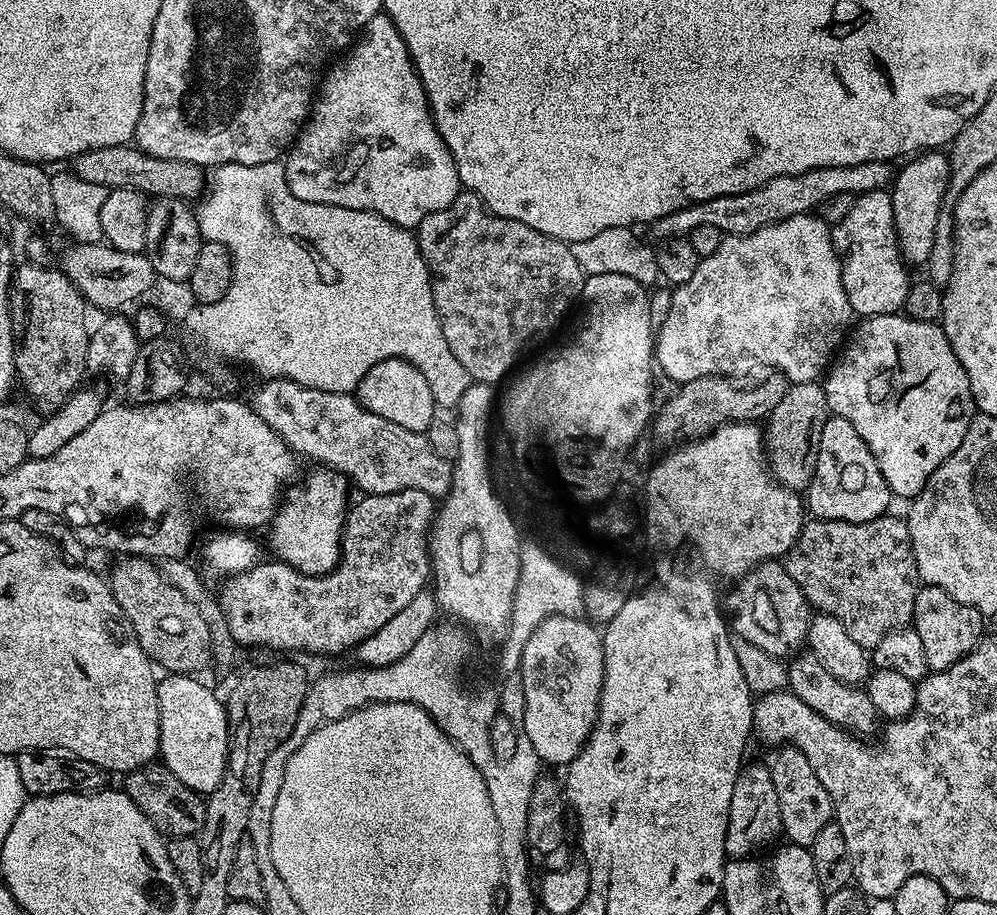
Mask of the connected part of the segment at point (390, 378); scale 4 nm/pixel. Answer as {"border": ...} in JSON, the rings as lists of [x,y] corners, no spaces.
{"border":[[[396,355],[378,362],[378,366],[370,366],[370,370],[366,370],[362,382],[356,387],[355,395],[366,410],[398,422],[398,426],[406,426],[406,430],[411,432],[427,433],[434,418],[430,382],[422,378],[422,370],[418,370],[410,362],[400,360]]]}

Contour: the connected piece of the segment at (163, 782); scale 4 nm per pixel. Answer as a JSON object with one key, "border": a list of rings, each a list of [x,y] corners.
{"border":[[[162,762],[145,764],[144,767],[127,773],[123,777],[122,790],[150,818],[150,822],[165,837],[174,836],[196,836],[204,826],[206,800],[201,793],[190,790]]]}

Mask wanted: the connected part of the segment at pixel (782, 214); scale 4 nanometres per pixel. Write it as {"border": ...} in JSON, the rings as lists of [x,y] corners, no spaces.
{"border":[[[871,160],[862,162],[858,166],[828,166],[826,168],[811,168],[802,174],[790,174],[770,178],[762,186],[750,190],[746,194],[733,196],[719,196],[710,198],[706,202],[698,202],[678,210],[674,214],[666,214],[661,220],[651,225],[650,231],[656,238],[669,236],[687,237],[698,226],[718,226],[725,236],[745,236],[754,234],[771,224],[782,222],[786,218],[794,218],[811,213],[830,194],[850,194],[862,196],[865,192],[875,192],[889,187],[894,172],[885,161]]]}

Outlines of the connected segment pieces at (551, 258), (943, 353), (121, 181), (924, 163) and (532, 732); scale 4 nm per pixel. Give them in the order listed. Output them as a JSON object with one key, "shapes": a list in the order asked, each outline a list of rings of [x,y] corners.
{"shapes":[[[[461,191],[460,195],[454,198],[454,202],[450,202],[450,206],[446,206],[442,210],[434,210],[434,214],[422,218],[422,222],[419,228],[415,229],[414,235],[418,243],[420,243],[424,260],[428,263],[428,273],[432,275],[432,297],[438,314],[439,327],[444,335],[444,344],[450,346],[454,358],[458,358],[458,362],[462,362],[462,366],[466,366],[468,377],[481,384],[499,385],[499,380],[504,375],[507,377],[513,371],[511,368],[519,362],[520,355],[523,352],[528,352],[535,344],[542,343],[563,322],[564,311],[567,310],[568,304],[574,303],[575,300],[577,303],[578,297],[583,293],[586,273],[578,266],[571,247],[565,241],[550,238],[522,222],[514,222],[510,218],[495,216],[470,191]]],[[[903,314],[869,316],[861,319],[859,323],[855,325],[846,347],[835,357],[834,363],[827,369],[826,375],[823,377],[822,383],[828,411],[831,415],[846,418],[846,422],[850,422],[850,426],[854,426],[854,430],[858,430],[858,435],[862,437],[862,442],[866,442],[870,454],[874,454],[874,462],[878,462],[878,470],[882,474],[882,478],[886,478],[886,486],[892,491],[893,497],[911,498],[920,493],[922,486],[926,486],[930,474],[934,474],[934,470],[938,470],[938,466],[942,466],[942,462],[946,458],[950,458],[950,454],[954,454],[954,450],[958,450],[962,438],[966,438],[966,430],[970,426],[973,416],[978,412],[970,390],[970,378],[966,378],[966,370],[962,370],[962,366],[946,338],[944,329],[939,323],[931,324],[921,320],[911,320],[909,316]]],[[[131,143],[84,152],[75,157],[75,164],[74,175],[86,182],[94,182],[109,190],[113,188],[139,190],[148,198],[175,196],[178,200],[196,202],[201,199],[206,188],[206,172],[201,165],[147,156]]],[[[925,150],[913,155],[901,172],[895,173],[890,184],[894,230],[900,253],[909,265],[927,265],[930,249],[934,247],[934,229],[938,227],[938,214],[944,203],[944,191],[948,189],[950,166],[948,157],[940,150]]],[[[554,616],[546,618],[537,626],[531,634],[529,641],[526,642],[525,649],[522,650],[521,664],[518,671],[518,679],[519,678],[520,688],[524,691],[524,724],[522,720],[522,736],[526,744],[532,747],[532,749],[530,749],[531,755],[537,756],[545,765],[561,764],[561,766],[567,766],[571,764],[578,753],[583,750],[584,743],[588,741],[588,736],[596,724],[596,715],[598,714],[600,695],[602,694],[602,682],[604,681],[604,638],[601,629],[597,627],[595,623],[577,616]]]]}

